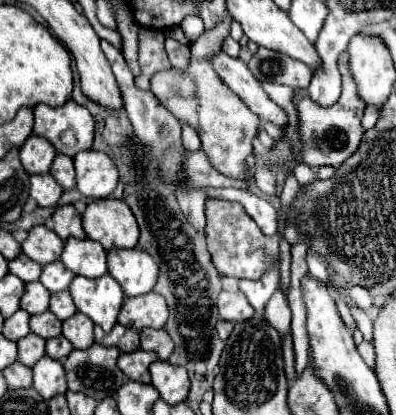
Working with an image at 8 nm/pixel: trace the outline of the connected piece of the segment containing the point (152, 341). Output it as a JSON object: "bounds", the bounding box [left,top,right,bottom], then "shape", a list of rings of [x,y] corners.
{"bounds":[141,329,173,361],"shape":[[[143,329],[141,331],[141,349],[155,351],[161,361],[167,361],[173,353],[173,339],[163,329]]]}

